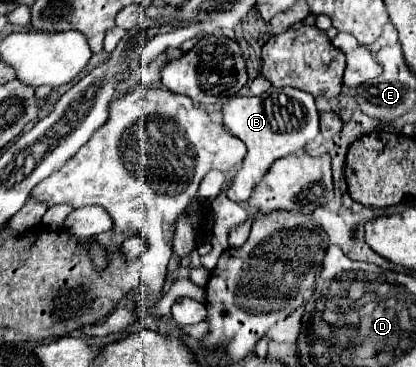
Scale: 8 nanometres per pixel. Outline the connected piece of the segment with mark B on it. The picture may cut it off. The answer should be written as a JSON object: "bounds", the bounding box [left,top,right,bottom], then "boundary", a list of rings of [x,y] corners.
{"bounds":[221,87,319,203],"boundary":[[[269,87],[263,95],[257,97],[233,97],[223,105],[221,113],[223,125],[247,145],[247,155],[227,189],[227,197],[235,203],[245,203],[251,197],[255,183],[263,179],[273,161],[303,149],[303,145],[319,133],[319,113],[313,95],[291,87]]]}

